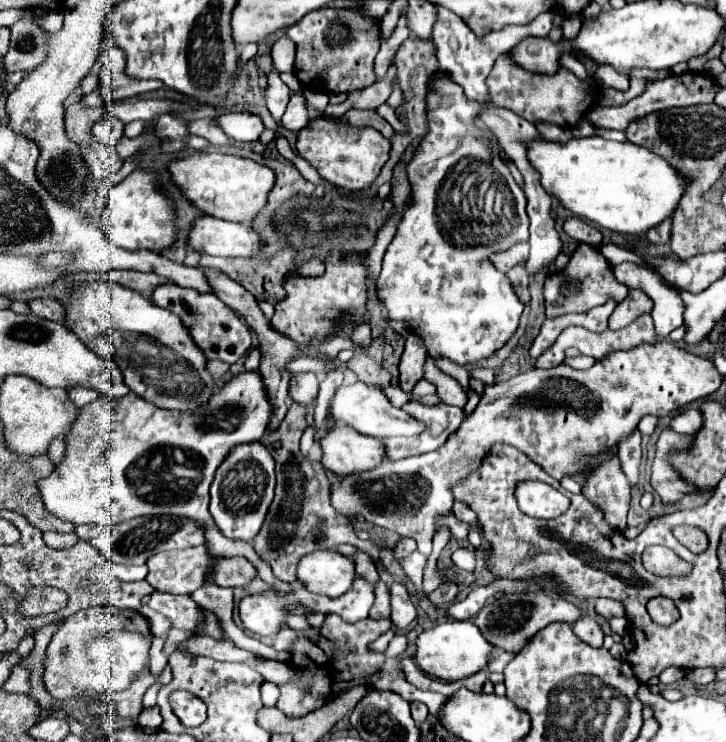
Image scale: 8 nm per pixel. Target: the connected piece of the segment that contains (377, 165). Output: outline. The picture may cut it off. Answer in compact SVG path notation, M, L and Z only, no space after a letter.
M322 115L298 131L296 151L332 185L344 187L346 191L360 191L372 185L382 165L388 161L390 141L372 127L352 127L340 119Z

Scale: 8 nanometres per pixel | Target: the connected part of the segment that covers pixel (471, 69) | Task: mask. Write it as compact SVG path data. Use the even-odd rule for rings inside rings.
M438 7L436 13L436 23L432 27L432 41L436 47L436 59L440 63L442 69L446 69L448 73L452 73L452 79L462 85L464 93L468 99L476 99L476 101L486 101L488 99L488 91L486 91L486 77L496 61L496 57L508 49L512 49L516 43L524 41L526 37L546 37L552 29L552 13L542 13L540 17L536 17L536 21L532 21L530 25L508 25L496 33L490 33L482 39L478 39L468 25L464 25L464 21L460 17L456 17L456 13L452 13L450 9Z

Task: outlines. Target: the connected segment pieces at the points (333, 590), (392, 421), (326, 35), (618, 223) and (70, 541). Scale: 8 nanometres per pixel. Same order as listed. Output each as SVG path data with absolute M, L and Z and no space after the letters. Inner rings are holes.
M314 551L302 557L298 565L298 579L312 593L340 597L344 595L356 577L356 563L352 557L344 557L338 551Z
M352 383L352 385L342 385L332 403L330 403L330 415L336 421L342 421L350 427L354 427L358 433L364 435L372 435L372 437L414 437L426 431L426 425L418 419L414 419L412 415L408 415L406 411L402 411L400 407L394 407L390 403L390 399L384 395L384 391L370 387L366 383Z
M336 7L316 9L312 13L308 13L306 17L302 17L296 25L288 27L286 37L296 43L294 73L300 79L300 83L310 89L316 89L316 87L312 87L312 83L316 79L320 79L324 85L320 89L330 91L330 93L350 93L356 89L364 89L376 81L374 57L378 55L378 49L380 49L380 27L374 17L364 15L360 9L336 9ZM348 41L356 41L356 47L344 47L344 43L348 43Z
M586 137L586 139L570 139L564 145L564 143L550 143L540 139L536 141L536 145L528 145L528 159L540 171L544 189L552 197L556 197L566 209L590 221L596 221L606 229L618 233L630 233L630 235L646 233L648 229L670 219L686 187L692 183L692 177L678 173L664 157L630 141L616 143L602 137Z
M44 533L44 541L46 545L54 547L54 549L64 549L64 547L72 547L76 541L78 541L78 535L76 533Z

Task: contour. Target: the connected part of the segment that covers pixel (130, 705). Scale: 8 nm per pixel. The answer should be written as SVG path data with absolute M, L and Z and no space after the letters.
M170 665L164 667L164 671L160 675L152 675L148 669L144 669L132 683L128 689L120 691L120 693L110 693L108 697L114 701L116 709L120 715L124 717L136 717L142 711L142 697L146 693L148 687L156 683L166 684L172 680L172 671Z

